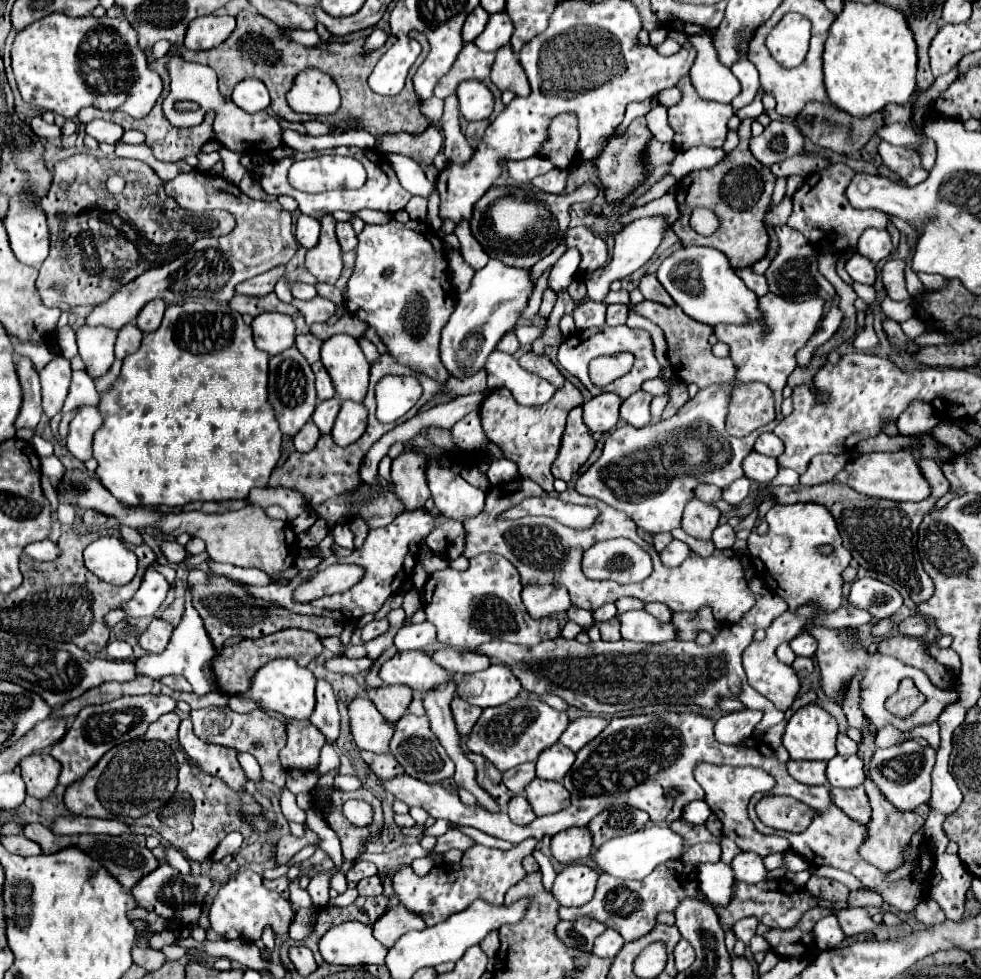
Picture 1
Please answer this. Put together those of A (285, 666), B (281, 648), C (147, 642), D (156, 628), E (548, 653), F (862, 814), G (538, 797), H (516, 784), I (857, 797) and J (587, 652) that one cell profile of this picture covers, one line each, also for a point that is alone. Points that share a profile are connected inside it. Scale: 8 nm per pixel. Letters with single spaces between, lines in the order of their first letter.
A
B
C D
E J
F I
G
H

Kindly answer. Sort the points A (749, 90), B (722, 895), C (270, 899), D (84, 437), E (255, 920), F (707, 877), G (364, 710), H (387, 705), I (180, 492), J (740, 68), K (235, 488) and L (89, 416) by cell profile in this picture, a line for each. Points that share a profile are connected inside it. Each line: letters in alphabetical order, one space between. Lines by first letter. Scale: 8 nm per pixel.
A J
B F
C E
D L
G
H
I K

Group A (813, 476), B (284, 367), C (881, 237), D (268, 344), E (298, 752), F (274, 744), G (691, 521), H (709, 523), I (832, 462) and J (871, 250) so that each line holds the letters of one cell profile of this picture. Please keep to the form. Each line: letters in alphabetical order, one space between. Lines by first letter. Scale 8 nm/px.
A I
B
C J
D
E
F
G H

